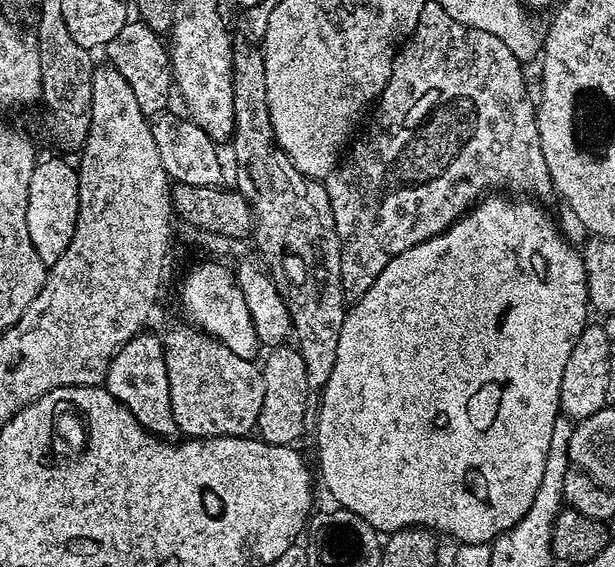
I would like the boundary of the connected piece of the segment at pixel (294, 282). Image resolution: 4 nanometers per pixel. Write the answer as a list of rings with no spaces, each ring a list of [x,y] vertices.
[[[237,39],[232,46],[232,85],[234,86],[234,130],[230,147],[232,147],[232,156],[236,159],[236,184],[235,191],[246,198],[246,202],[252,207],[252,219],[254,221],[254,241],[256,248],[264,255],[263,263],[273,280],[276,281],[276,287],[280,291],[286,303],[288,303],[288,312],[292,316],[292,331],[294,333],[295,347],[300,349],[302,362],[306,362],[306,378],[308,379],[308,401],[306,402],[306,418],[304,419],[305,433],[312,434],[316,431],[316,419],[320,413],[320,393],[323,392],[330,374],[334,371],[334,358],[338,358],[338,334],[342,334],[342,322],[346,311],[346,301],[344,291],[342,290],[342,250],[340,249],[340,239],[338,238],[338,226],[334,226],[334,210],[330,210],[330,194],[327,187],[319,179],[308,177],[302,174],[294,166],[294,162],[280,148],[279,142],[274,134],[274,126],[270,126],[270,106],[266,102],[266,62],[264,53],[259,47],[251,44],[251,39]]]

